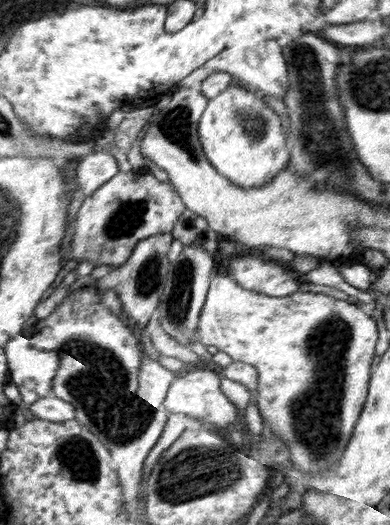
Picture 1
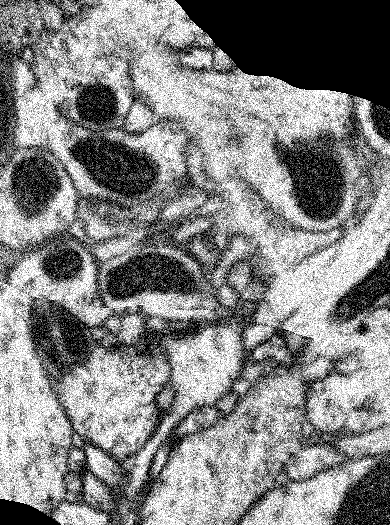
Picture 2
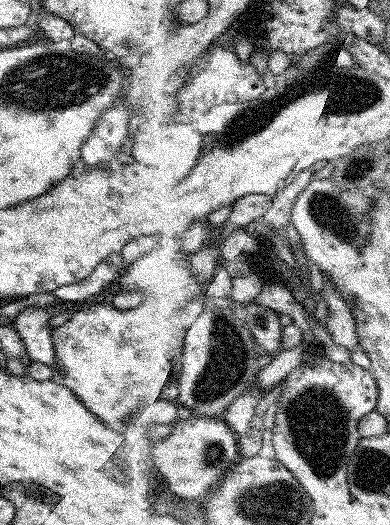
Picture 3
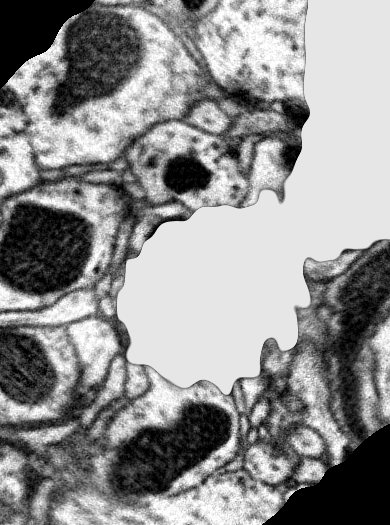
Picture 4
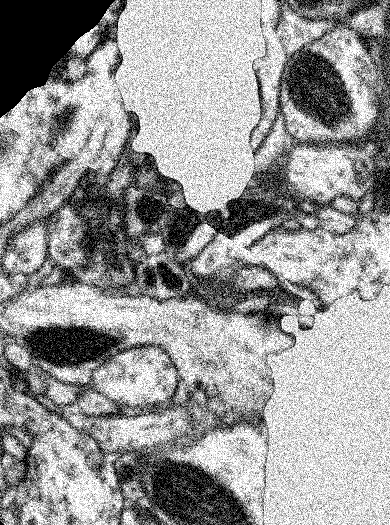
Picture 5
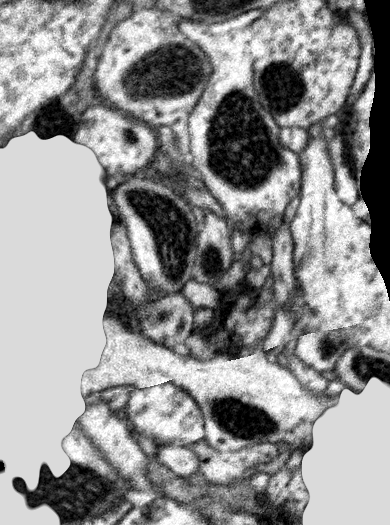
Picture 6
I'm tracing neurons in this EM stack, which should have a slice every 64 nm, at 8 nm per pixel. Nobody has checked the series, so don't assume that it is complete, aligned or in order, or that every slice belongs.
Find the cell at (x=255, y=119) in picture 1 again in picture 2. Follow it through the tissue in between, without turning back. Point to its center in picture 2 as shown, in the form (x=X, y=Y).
(x=329, y=400)

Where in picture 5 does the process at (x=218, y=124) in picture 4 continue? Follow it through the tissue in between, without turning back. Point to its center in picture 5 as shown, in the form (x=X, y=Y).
(x=24, y=254)

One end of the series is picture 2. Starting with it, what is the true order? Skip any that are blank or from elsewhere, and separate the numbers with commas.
2, 3, 6, 5, 1, 4

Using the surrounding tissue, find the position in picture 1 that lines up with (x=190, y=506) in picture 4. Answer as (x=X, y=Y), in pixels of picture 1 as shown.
(x=378, y=424)

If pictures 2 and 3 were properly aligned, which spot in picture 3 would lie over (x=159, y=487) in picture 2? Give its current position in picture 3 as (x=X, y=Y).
(x=37, y=287)

